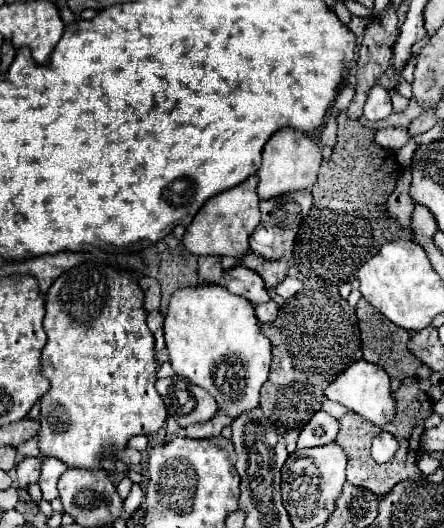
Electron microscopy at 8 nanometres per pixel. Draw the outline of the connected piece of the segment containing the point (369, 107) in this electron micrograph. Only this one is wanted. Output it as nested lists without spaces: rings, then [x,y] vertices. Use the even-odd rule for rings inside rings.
[[[376,84],[370,92],[368,92],[368,100],[364,104],[364,116],[370,122],[378,122],[382,118],[386,118],[392,112],[392,102],[390,102],[390,94],[386,88],[382,88],[380,84]]]

